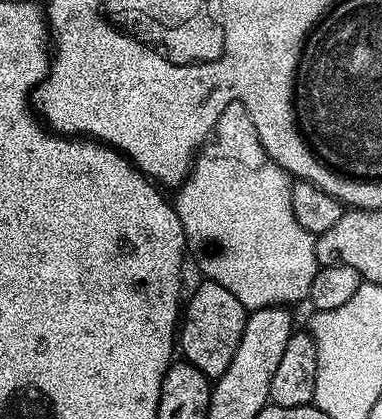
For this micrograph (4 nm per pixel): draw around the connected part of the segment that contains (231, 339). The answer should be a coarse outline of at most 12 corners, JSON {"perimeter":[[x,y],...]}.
{"perimeter":[[209,280],[180,314],[180,354],[204,376],[228,372],[248,311]]}

